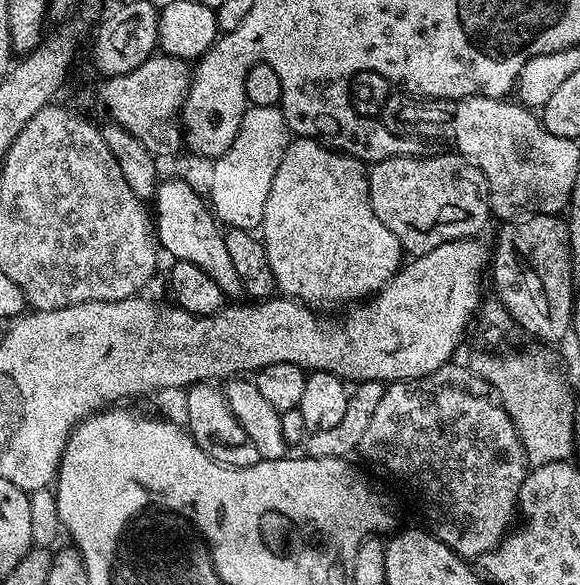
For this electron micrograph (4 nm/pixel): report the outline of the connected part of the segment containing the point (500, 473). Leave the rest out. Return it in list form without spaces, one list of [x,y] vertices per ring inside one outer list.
[[[452,362],[441,366],[441,370],[433,370],[420,380],[409,380],[406,382],[391,382],[386,385],[383,397],[375,404],[375,409],[371,412],[371,417],[367,420],[367,425],[363,428],[363,433],[358,433],[357,448],[367,460],[372,460],[375,464],[380,464],[391,476],[396,476],[399,480],[404,480],[409,487],[415,491],[415,496],[419,499],[419,504],[423,507],[423,516],[427,519],[430,531],[436,540],[449,546],[457,555],[464,558],[471,556],[483,556],[494,553],[499,547],[500,540],[507,535],[509,527],[512,525],[511,515],[516,515],[517,505],[519,503],[519,487],[521,482],[527,477],[529,471],[528,461],[525,459],[523,443],[519,440],[517,430],[509,418],[509,414],[503,409],[498,399],[493,398],[486,382],[475,375],[470,367],[462,368],[459,362]]]

